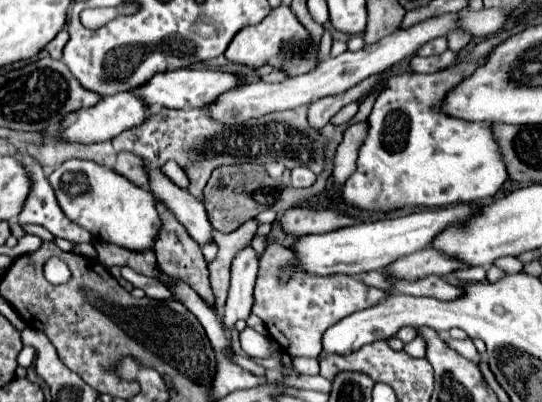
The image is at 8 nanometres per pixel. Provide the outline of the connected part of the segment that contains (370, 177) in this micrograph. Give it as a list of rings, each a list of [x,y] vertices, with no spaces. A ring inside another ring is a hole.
[[[480,58],[476,64],[458,64],[436,74],[398,74],[388,80],[386,88],[378,94],[368,118],[370,130],[358,154],[358,168],[342,188],[342,198],[346,204],[364,210],[388,212],[402,206],[424,206],[424,192],[428,196],[428,206],[448,206],[492,198],[500,190],[508,174],[488,124],[456,120],[434,112],[434,106],[444,100],[446,92],[456,86],[460,78],[470,74],[480,62],[484,62],[484,58]]]

